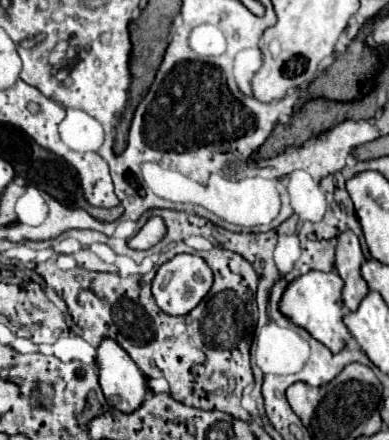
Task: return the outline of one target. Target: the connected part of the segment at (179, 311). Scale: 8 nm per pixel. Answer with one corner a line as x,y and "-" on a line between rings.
177,254
157,270
157,276
153,280
153,298
165,314
185,316
205,298
211,284
213,284
213,272
201,256
197,256
197,254

